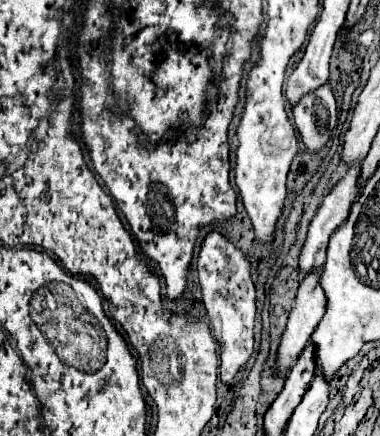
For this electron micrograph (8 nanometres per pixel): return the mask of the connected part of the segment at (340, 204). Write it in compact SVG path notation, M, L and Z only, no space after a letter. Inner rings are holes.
M355 162L351 164L345 174L341 176L341 180L333 186L333 190L323 198L323 204L319 206L315 218L311 220L311 226L309 226L309 234L307 234L307 242L301 250L301 258L299 258L299 268L301 272L313 272L317 270L319 266L325 264L325 250L327 250L327 242L331 238L331 234L347 220L349 216L349 210L351 210L351 204L357 200L357 196L361 194L361 188L359 188L359 176L361 176L361 162Z

